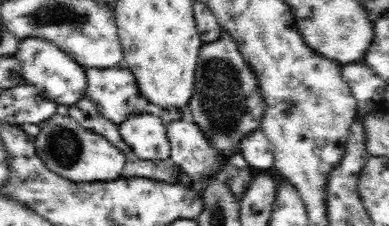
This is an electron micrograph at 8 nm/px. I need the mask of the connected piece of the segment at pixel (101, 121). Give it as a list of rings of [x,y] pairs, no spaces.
[[[86,97],[79,100],[75,106],[71,106],[68,115],[74,118],[79,126],[104,136],[113,146],[122,150],[122,153],[129,161],[139,159],[134,156],[133,149],[123,141],[123,137],[119,132],[119,125],[107,120]]]

